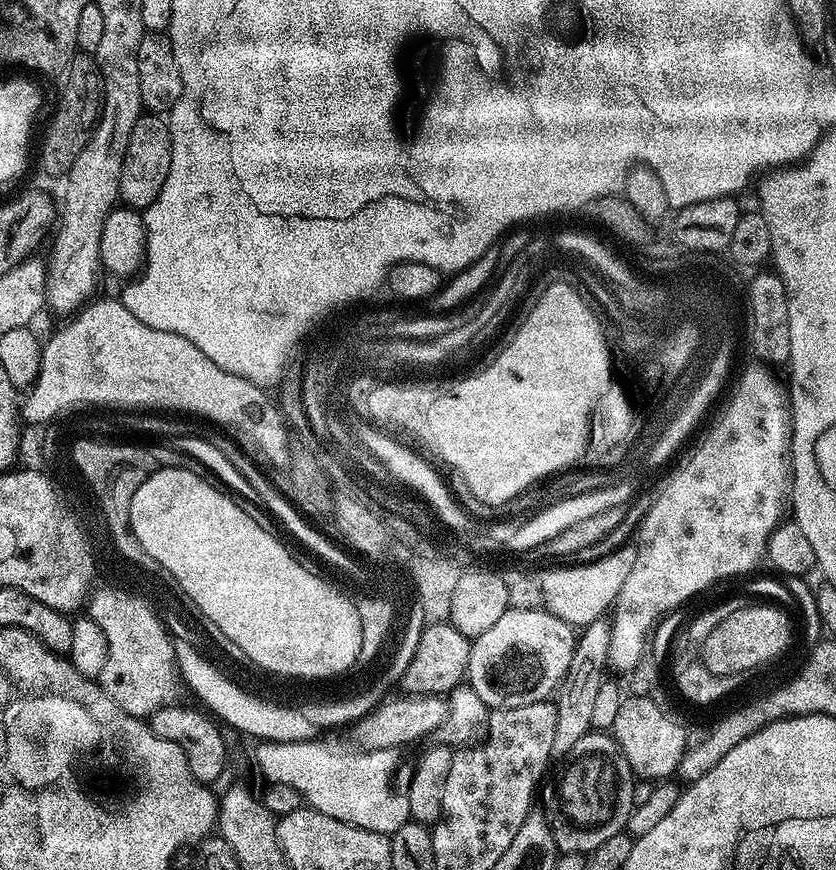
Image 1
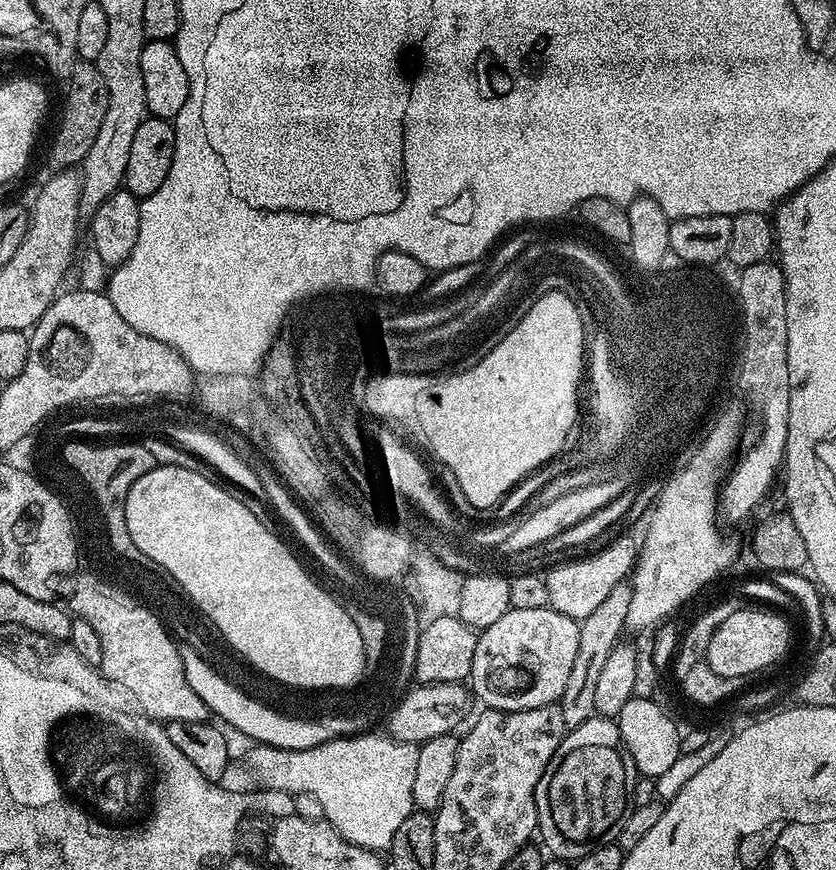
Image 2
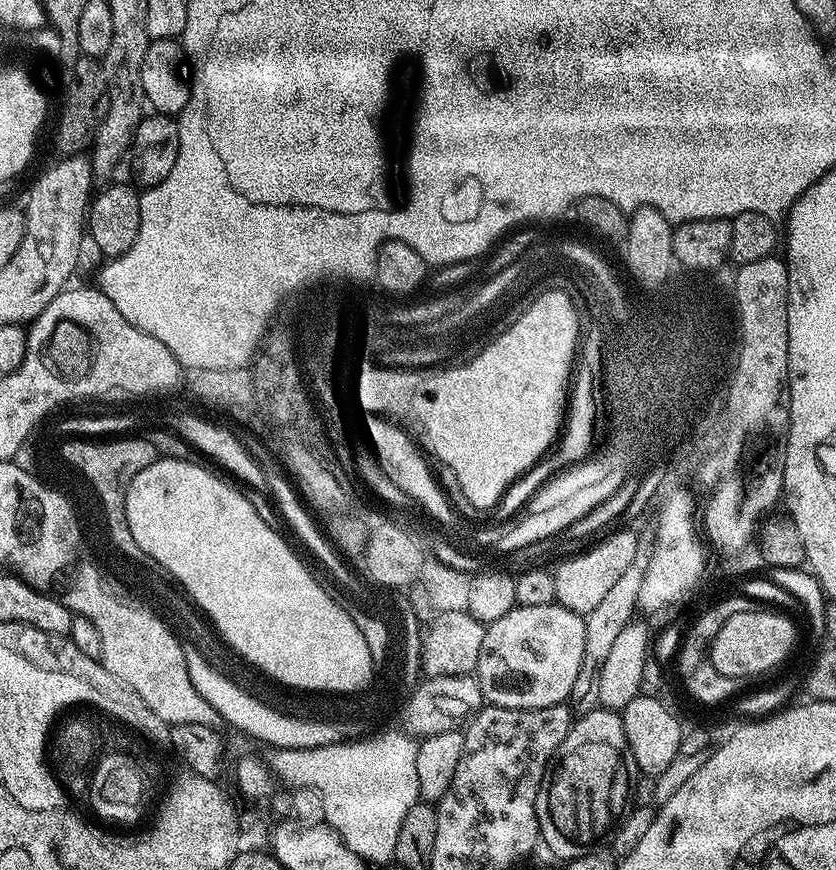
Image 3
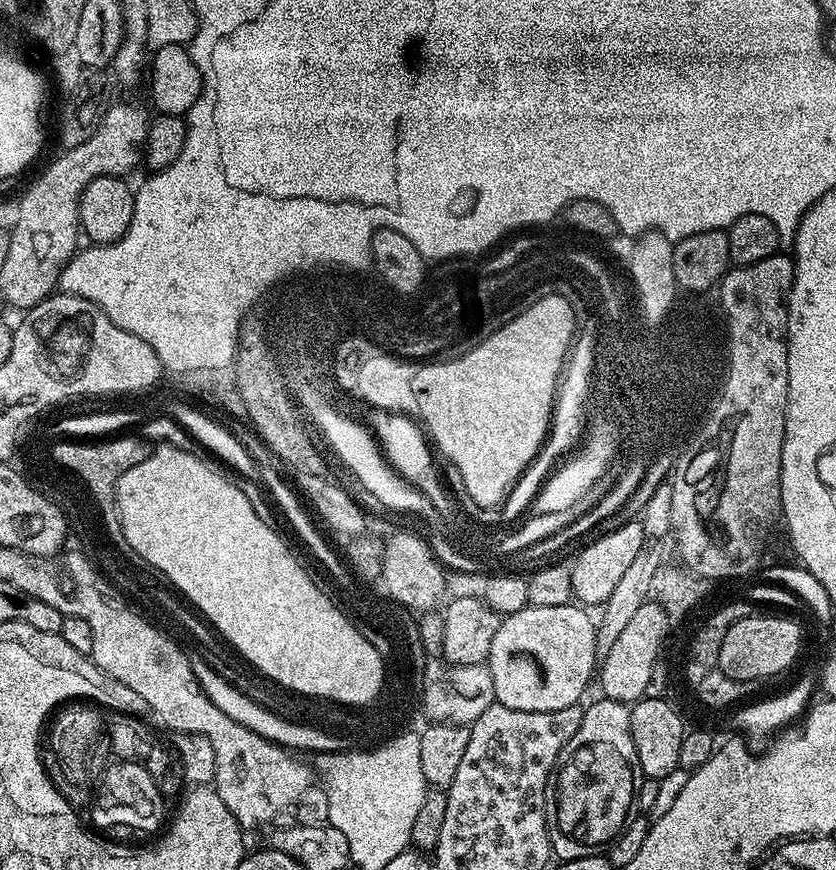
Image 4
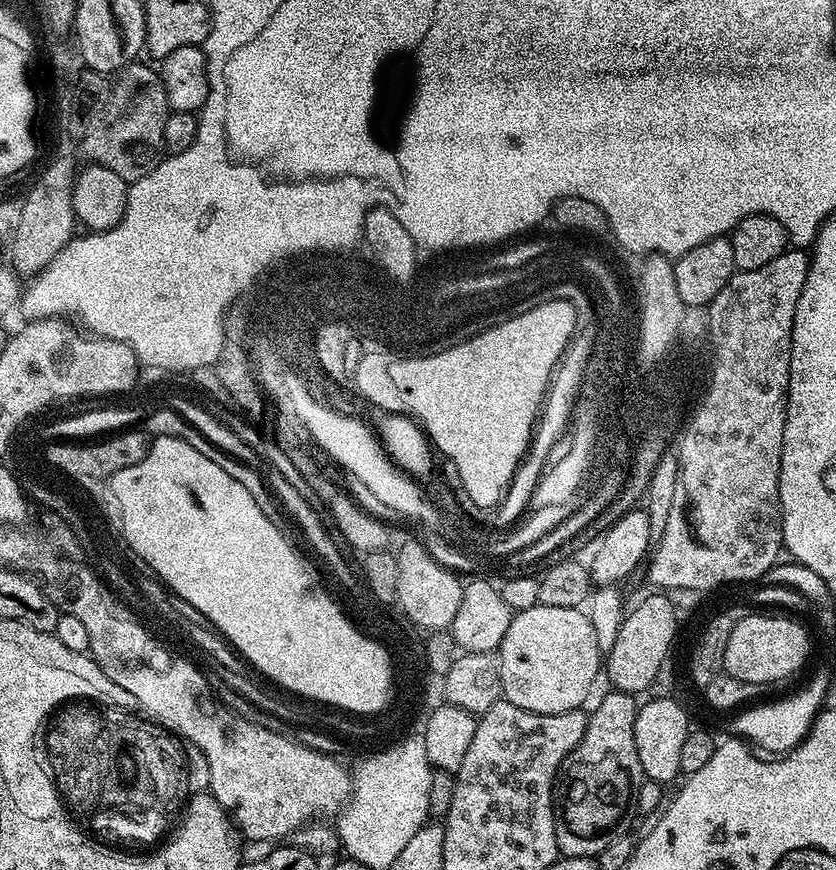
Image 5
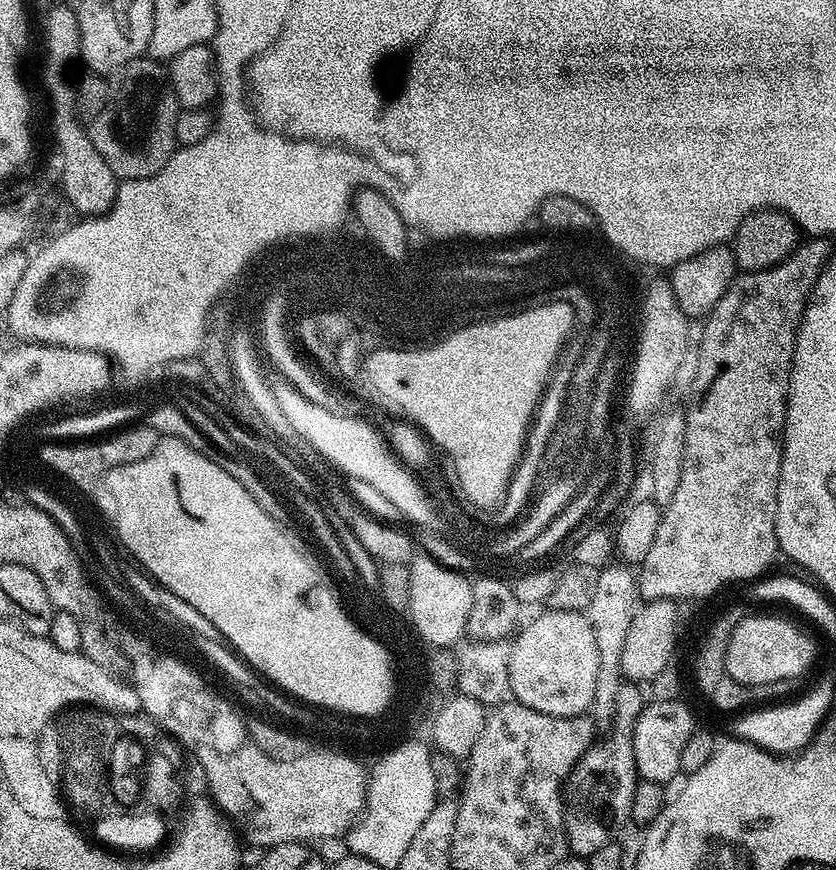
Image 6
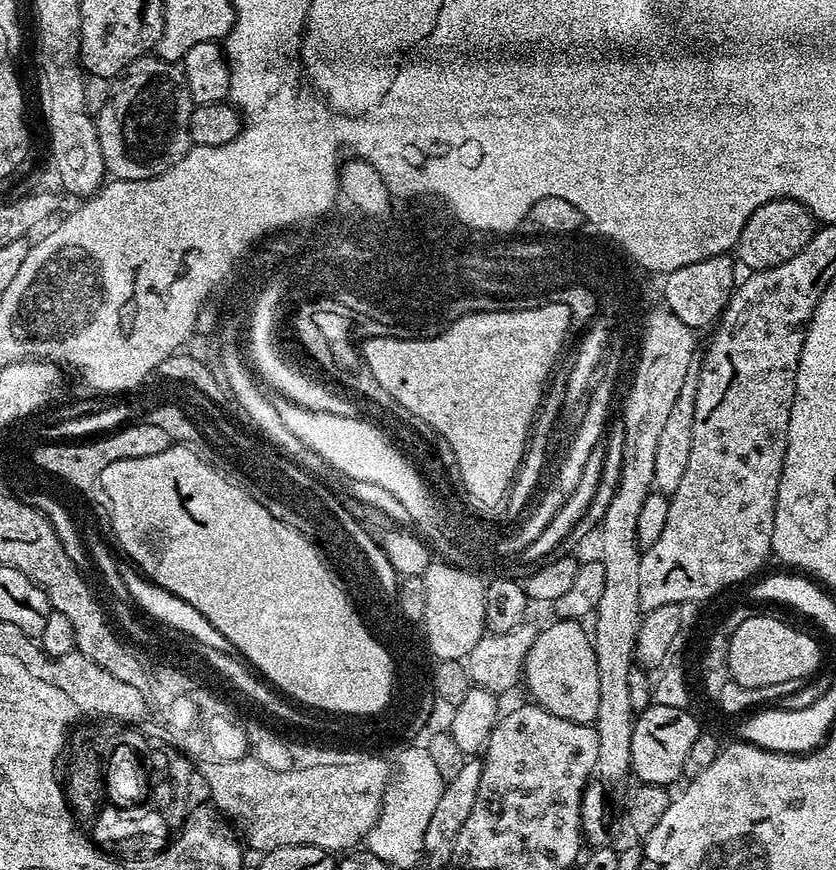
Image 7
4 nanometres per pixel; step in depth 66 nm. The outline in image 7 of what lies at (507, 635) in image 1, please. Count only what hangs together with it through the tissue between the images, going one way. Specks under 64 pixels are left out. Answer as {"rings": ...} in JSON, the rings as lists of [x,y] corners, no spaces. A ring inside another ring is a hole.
{"rings":[[[557,619],[555,623],[537,631],[524,659],[523,687],[528,687],[532,695],[529,697],[540,707],[550,710],[550,714],[558,714],[558,718],[566,718],[570,722],[592,724],[598,714],[598,662],[596,651],[592,648],[591,635],[587,631],[584,633],[585,625],[575,620]]]}

